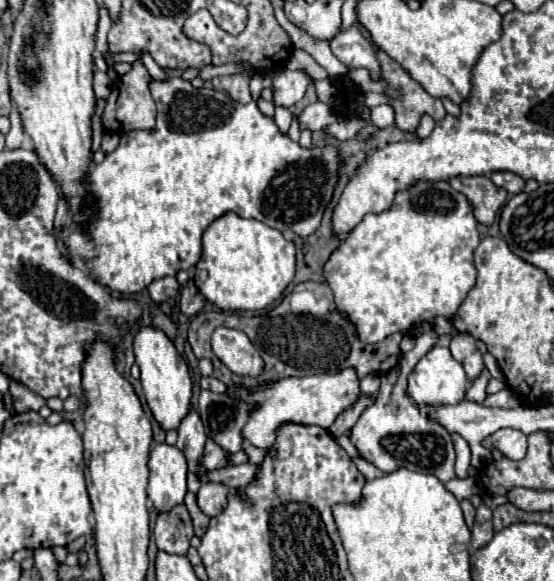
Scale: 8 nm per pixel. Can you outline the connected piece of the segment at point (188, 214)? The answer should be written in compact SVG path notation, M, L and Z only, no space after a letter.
M254 74L250 80L252 100L243 106L235 100L231 104L229 94L225 104L225 92L193 88L191 82L179 76L163 82L151 78L149 90L159 110L157 126L153 130L133 130L123 134L119 148L91 168L89 188L97 198L97 212L85 230L69 224L69 228L57 232L57 240L65 242L67 256L81 256L105 286L123 294L135 294L157 278L175 276L179 270L195 266L201 258L201 236L205 228L229 210L243 218L261 220L281 232L291 230L303 238L313 234L335 192L341 154L337 146L301 148L299 142L293 142L287 134L279 132L271 116L261 114L257 100L263 89L271 87L272 79L273 74Z

